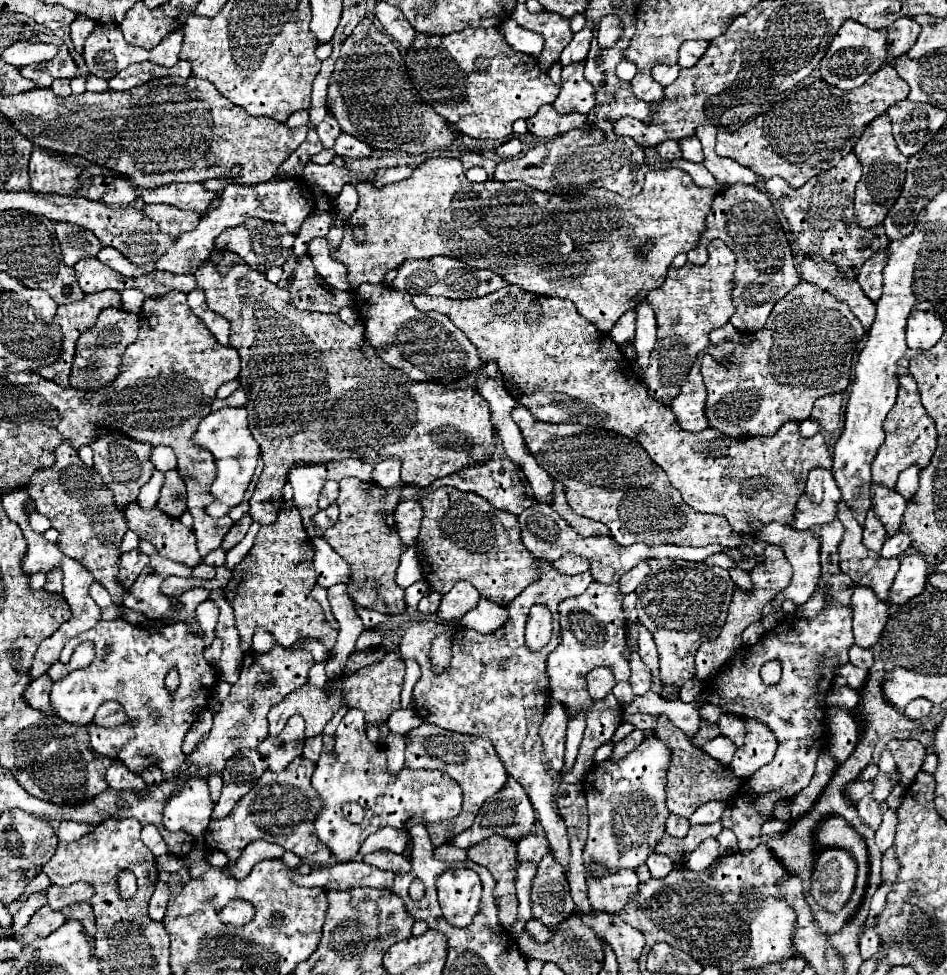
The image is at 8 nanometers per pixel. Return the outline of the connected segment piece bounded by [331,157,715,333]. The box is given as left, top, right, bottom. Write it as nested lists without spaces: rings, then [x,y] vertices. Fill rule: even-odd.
[[[449,157],[427,159],[417,165],[409,179],[379,189],[373,183],[361,181],[357,183],[357,193],[359,205],[357,213],[353,213],[353,221],[345,225],[345,241],[331,251],[331,257],[347,267],[351,289],[363,283],[385,283],[387,271],[397,269],[405,259],[449,255],[467,265],[491,269],[507,283],[519,285],[529,293],[573,301],[577,311],[603,333],[611,331],[625,311],[635,309],[643,301],[643,293],[647,295],[663,285],[675,255],[699,245],[699,237],[705,233],[705,217],[715,199],[715,191],[697,187],[683,169],[651,171],[643,193],[623,199],[605,189],[593,189],[583,195],[553,195],[529,189],[529,185],[521,181],[503,183],[487,179],[483,183],[469,183],[461,161]],[[357,227],[365,229],[363,243],[357,243],[353,237],[353,229]],[[645,245],[649,245],[649,249],[641,251]]]

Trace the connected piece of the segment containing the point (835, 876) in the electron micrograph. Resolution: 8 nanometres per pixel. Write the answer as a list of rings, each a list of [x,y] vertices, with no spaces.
[[[825,849],[817,855],[809,895],[829,913],[845,907],[857,875],[855,859],[843,849]]]

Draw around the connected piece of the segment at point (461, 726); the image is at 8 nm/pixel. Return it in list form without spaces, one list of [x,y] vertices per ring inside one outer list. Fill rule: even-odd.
[[[537,559],[535,565],[541,577],[533,585],[525,587],[521,595],[517,595],[509,603],[509,619],[495,633],[477,633],[469,627],[461,627],[459,621],[419,621],[405,631],[397,649],[403,661],[415,659],[421,667],[421,679],[415,683],[411,697],[417,715],[425,723],[433,723],[449,731],[491,739],[509,775],[515,777],[529,795],[539,823],[545,829],[549,849],[553,851],[555,859],[567,869],[569,839],[563,819],[555,809],[553,777],[541,759],[543,745],[539,737],[539,725],[543,721],[545,705],[549,705],[551,695],[547,655],[559,645],[559,603],[567,597],[581,595],[593,581],[593,577],[589,571],[579,575],[559,573],[549,561],[541,559]],[[535,603],[547,605],[553,613],[553,637],[541,651],[531,653],[525,647],[525,621],[529,615],[529,607]],[[439,633],[451,637],[451,665],[445,669],[445,673],[431,671],[431,643]]]

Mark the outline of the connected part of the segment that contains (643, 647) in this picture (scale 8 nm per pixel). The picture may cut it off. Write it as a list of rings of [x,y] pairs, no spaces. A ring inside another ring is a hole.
[[[639,621],[635,623],[639,629],[639,655],[643,659],[643,663],[651,669],[653,675],[653,691],[661,691],[661,681],[659,681],[659,665],[657,665],[657,647],[655,641],[651,637],[651,633],[645,629],[645,625],[641,625]]]

